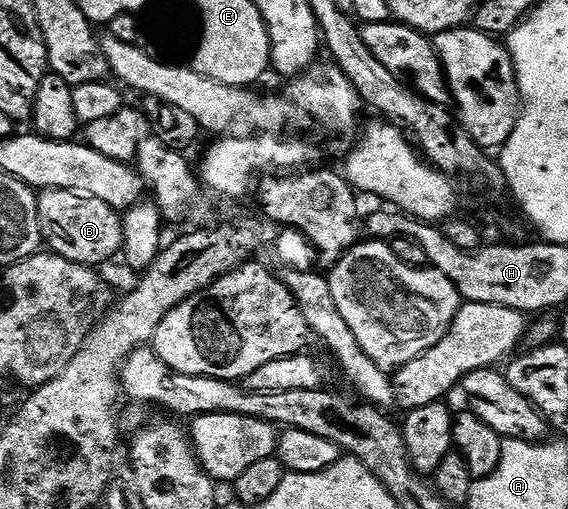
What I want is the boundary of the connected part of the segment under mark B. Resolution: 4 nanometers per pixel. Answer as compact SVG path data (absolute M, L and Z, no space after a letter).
M44 188L38 193L39 225L46 247L54 255L78 264L100 266L123 251L123 217L120 209L84 192Z

